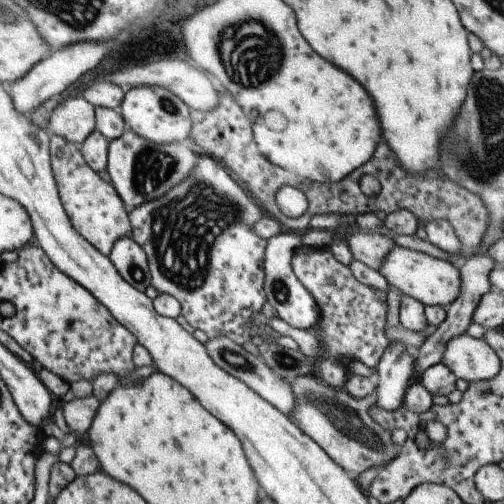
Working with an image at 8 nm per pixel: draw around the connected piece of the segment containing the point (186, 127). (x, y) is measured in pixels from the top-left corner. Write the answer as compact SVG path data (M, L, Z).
M134 86L125 93L118 111L124 118L126 128L158 144L182 143L193 130L189 106L162 86Z

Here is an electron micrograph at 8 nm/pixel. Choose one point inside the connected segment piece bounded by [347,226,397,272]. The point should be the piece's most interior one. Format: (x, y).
(370, 247)

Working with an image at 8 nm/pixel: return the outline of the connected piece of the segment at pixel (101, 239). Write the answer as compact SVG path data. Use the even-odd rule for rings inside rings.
M50 135L50 162L57 184L60 200L74 230L84 236L94 248L108 256L118 238L132 236L132 224L113 184L105 182L94 172L80 152L79 146L61 136Z

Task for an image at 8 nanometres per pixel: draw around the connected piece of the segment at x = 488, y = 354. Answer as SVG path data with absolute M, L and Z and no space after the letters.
M468 334L454 336L446 342L442 364L456 376L469 383L488 382L500 374L500 358L483 339Z

